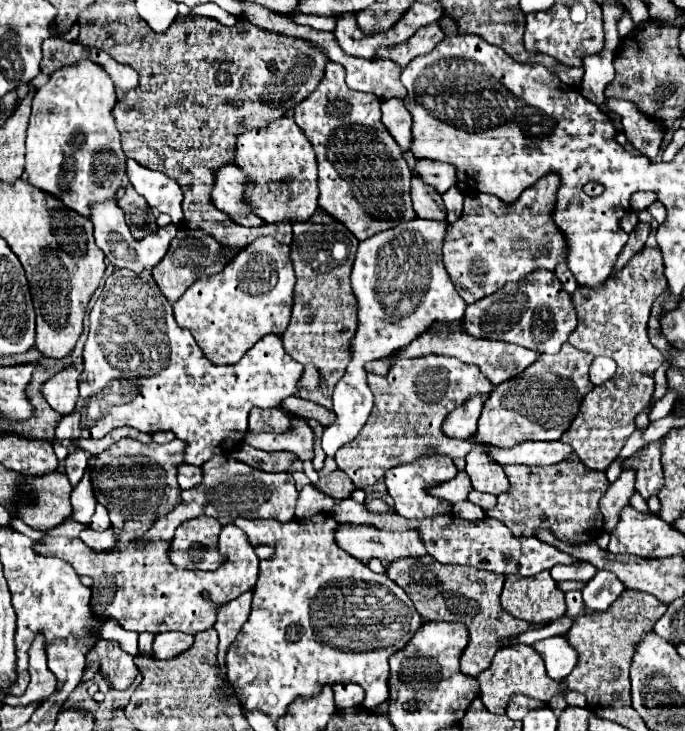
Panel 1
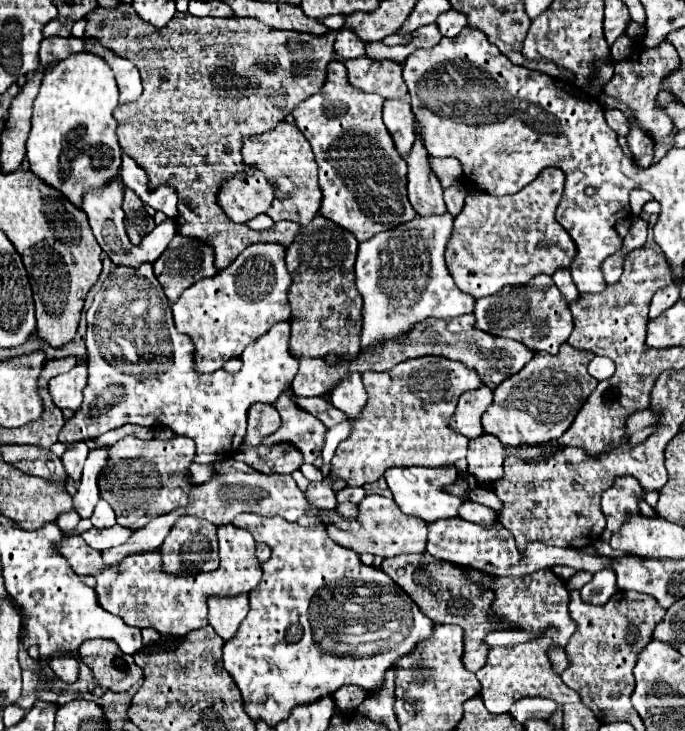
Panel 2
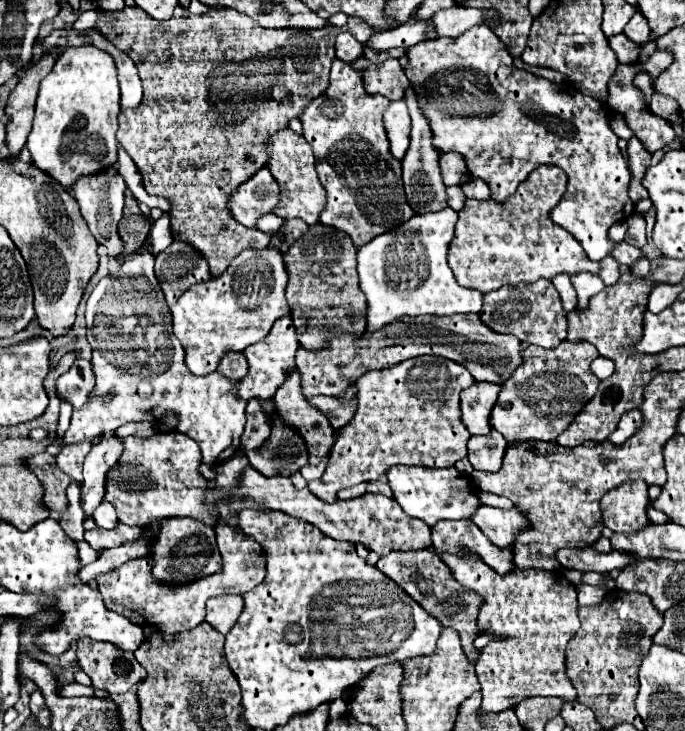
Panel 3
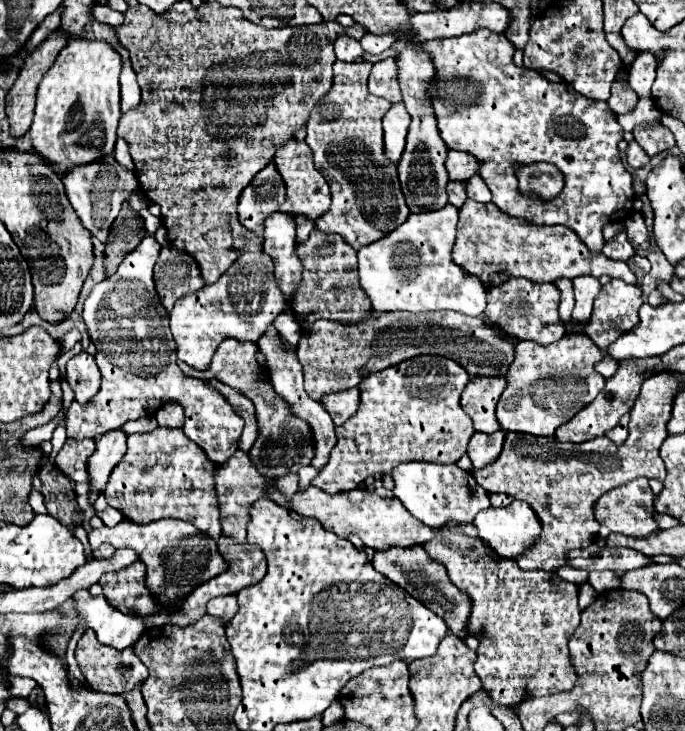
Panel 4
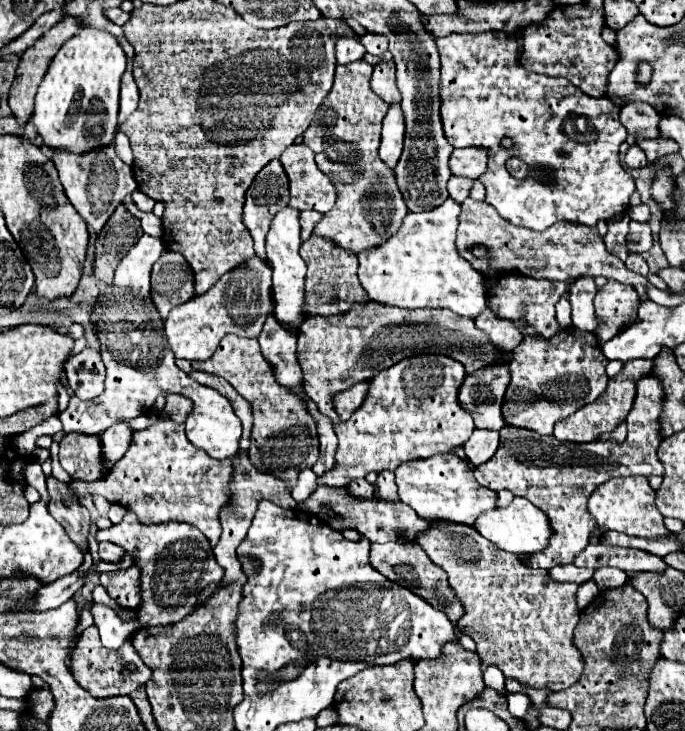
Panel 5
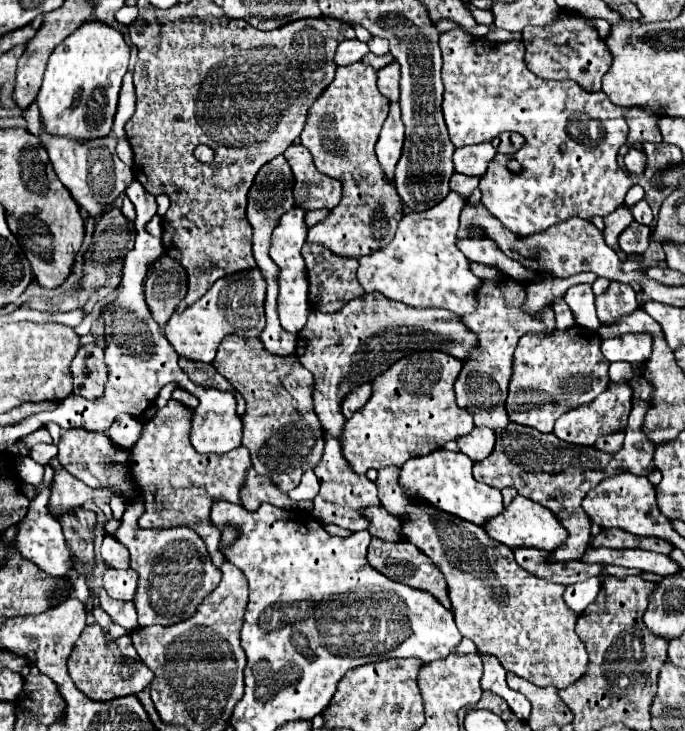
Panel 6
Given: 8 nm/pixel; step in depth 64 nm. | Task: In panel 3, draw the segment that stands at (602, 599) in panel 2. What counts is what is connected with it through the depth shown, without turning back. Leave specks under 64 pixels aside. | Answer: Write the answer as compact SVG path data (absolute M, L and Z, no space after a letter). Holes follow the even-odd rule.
M580 584L580 586L576 586L576 590L578 590L578 604L598 604L606 596L606 590L598 588L598 586Z

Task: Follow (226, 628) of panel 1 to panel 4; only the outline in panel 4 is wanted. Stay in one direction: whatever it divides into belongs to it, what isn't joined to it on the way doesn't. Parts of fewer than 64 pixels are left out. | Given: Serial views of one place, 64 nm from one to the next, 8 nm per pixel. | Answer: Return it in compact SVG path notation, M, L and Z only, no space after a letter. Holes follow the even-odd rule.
M218 596L208 602L208 614L222 618L224 624L228 624L232 620L232 616L236 614L236 608L238 608L236 596Z

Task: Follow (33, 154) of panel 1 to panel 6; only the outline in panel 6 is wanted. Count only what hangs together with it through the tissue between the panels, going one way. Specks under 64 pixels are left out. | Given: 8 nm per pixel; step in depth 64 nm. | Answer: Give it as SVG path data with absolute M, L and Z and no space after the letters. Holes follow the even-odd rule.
M90 20L78 26L54 48L44 72L38 106L46 130L74 140L108 136L128 60L130 48L116 28L100 20Z

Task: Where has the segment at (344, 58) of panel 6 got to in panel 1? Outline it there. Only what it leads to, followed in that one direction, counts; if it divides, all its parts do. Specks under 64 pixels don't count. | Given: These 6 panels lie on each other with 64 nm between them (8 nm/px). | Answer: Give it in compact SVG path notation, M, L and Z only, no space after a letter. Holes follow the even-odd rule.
M344 14L338 18L334 36L346 54L360 56L360 58L374 58L374 52L380 44L390 44L388 34L368 36L368 34L360 32L360 28L356 26L354 14Z

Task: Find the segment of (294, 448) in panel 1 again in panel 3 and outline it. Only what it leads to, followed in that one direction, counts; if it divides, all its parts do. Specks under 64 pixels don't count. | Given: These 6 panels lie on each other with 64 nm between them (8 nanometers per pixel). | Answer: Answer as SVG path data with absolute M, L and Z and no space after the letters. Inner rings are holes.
M298 368L288 372L284 384L276 390L276 406L282 412L288 424L296 424L300 432L304 432L304 440L308 444L310 464L320 464L328 458L328 450L334 444L334 428L328 424L324 412L308 404L308 398L300 386Z

